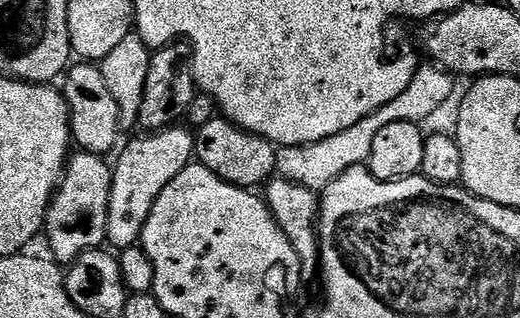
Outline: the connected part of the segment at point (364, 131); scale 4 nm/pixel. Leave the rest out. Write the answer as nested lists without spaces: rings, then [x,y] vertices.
[[[423,64],[416,70],[409,88],[401,92],[385,104],[385,108],[377,108],[365,120],[357,120],[353,128],[345,128],[345,132],[337,132],[337,136],[329,136],[325,140],[317,140],[313,144],[304,146],[285,146],[277,153],[275,165],[278,177],[289,178],[297,184],[305,184],[305,188],[322,192],[326,190],[337,176],[349,172],[349,168],[362,166],[370,159],[371,145],[377,140],[377,132],[394,122],[418,122],[426,123],[426,118],[431,118],[451,98],[455,90],[456,79],[448,71],[435,64]]]

